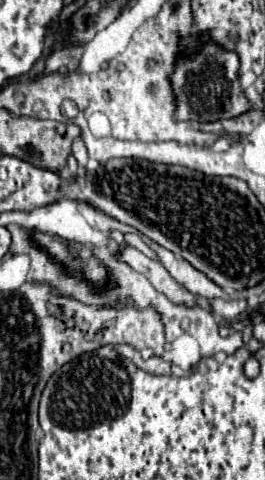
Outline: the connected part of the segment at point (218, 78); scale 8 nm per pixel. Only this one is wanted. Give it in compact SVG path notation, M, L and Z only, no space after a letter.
M204 40L196 58L178 58L176 70L172 74L172 88L176 94L176 120L220 120L232 118L248 110L248 100L244 98L238 82L238 58L232 52L220 50L220 46Z

